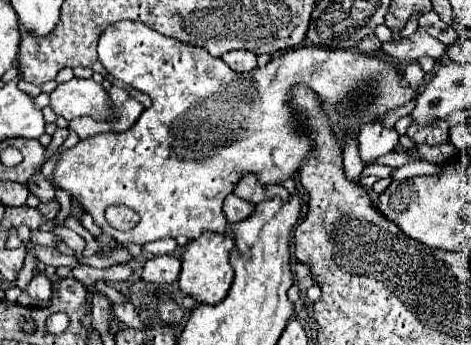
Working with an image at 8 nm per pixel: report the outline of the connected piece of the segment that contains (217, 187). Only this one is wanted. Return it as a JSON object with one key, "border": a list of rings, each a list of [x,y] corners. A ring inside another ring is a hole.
{"border":[[[118,21],[110,25],[100,35],[98,57],[108,73],[146,93],[152,99],[152,107],[146,109],[140,115],[140,121],[136,121],[136,125],[124,133],[92,135],[80,139],[70,149],[62,149],[60,159],[52,171],[52,185],[70,193],[70,197],[92,215],[96,225],[100,225],[122,245],[144,245],[162,237],[178,235],[184,235],[192,241],[202,233],[224,233],[228,221],[224,221],[222,201],[228,193],[234,191],[236,181],[244,173],[256,173],[262,185],[282,183],[286,177],[292,177],[304,163],[304,157],[312,151],[312,141],[308,141],[304,131],[298,127],[300,117],[288,109],[292,85],[310,85],[318,93],[326,111],[338,111],[340,105],[348,101],[352,91],[372,91],[370,103],[356,113],[358,127],[376,121],[378,115],[386,115],[388,111],[408,103],[414,95],[418,95],[416,91],[402,87],[402,77],[388,59],[362,55],[354,49],[330,51],[320,47],[296,47],[274,55],[268,65],[258,67],[252,73],[236,73],[222,59],[212,57],[206,49],[184,45],[136,21]],[[108,205],[126,205],[134,209],[140,215],[140,223],[128,233],[116,231],[104,219]]]}

